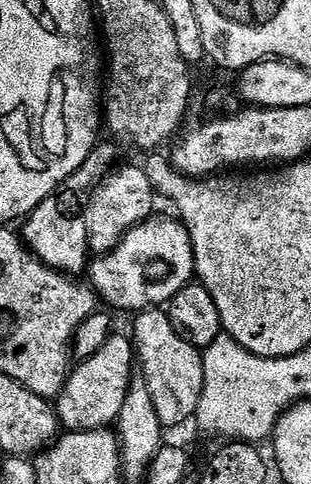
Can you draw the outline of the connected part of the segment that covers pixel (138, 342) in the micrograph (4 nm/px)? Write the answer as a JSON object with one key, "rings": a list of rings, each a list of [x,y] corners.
{"rings":[[[151,306],[147,311],[138,313],[134,317],[135,336],[133,335],[133,347],[137,353],[137,364],[141,369],[144,382],[149,386],[149,395],[153,397],[153,410],[157,410],[157,418],[162,422],[164,429],[171,430],[178,424],[183,424],[194,417],[201,402],[201,390],[205,382],[205,370],[203,369],[203,354],[200,349],[191,345],[173,328],[168,313],[162,307]]]}

